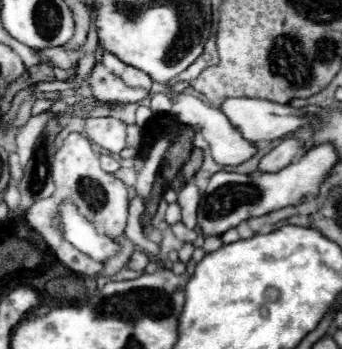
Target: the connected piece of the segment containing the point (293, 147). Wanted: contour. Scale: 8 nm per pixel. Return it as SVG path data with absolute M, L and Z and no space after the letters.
M286 137L268 155L264 155L264 159L260 161L260 171L264 173L280 171L286 165L290 165L298 155L302 155L302 151L304 145L296 137Z

